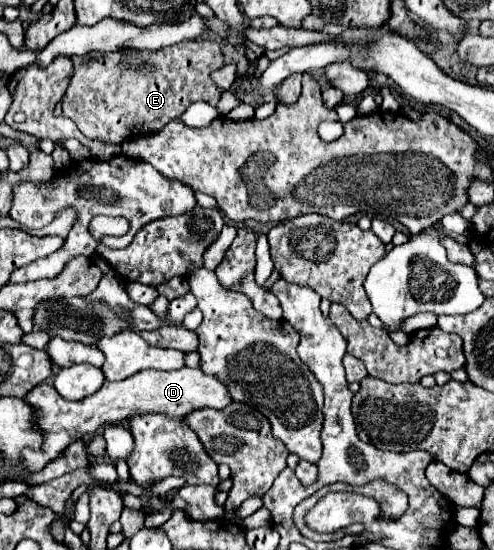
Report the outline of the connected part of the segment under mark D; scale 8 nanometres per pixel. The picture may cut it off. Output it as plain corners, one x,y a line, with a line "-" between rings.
179,368
171,372
159,372
159,370
147,370
137,372
135,376
129,376
127,380
119,382
107,382
95,396
87,396
77,402
69,402
49,384
43,382
35,386
27,394
27,402
33,404
39,412
39,426
45,432
45,444
41,452
27,450
23,454
23,460
27,462
29,470
39,470
45,464
49,464
51,458
59,456
73,440
85,438
95,434
99,426
107,424
119,424
125,422
133,414
147,414
147,412
163,412
169,416
185,416
193,410
201,408
215,408
221,410
233,402
227,386
217,378
205,374
201,368

